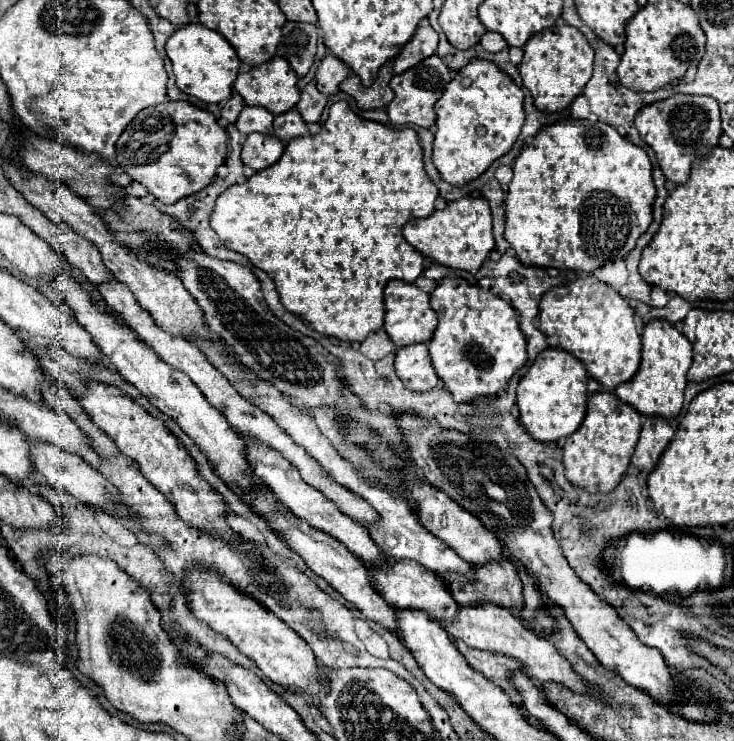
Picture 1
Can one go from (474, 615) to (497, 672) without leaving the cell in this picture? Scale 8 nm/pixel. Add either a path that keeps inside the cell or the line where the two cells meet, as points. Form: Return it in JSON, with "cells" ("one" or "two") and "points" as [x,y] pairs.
{"cells":"two","points":[[454,639],[463,640],[471,648],[496,652],[500,655],[503,654],[503,656],[514,658],[523,664],[523,669]]}

